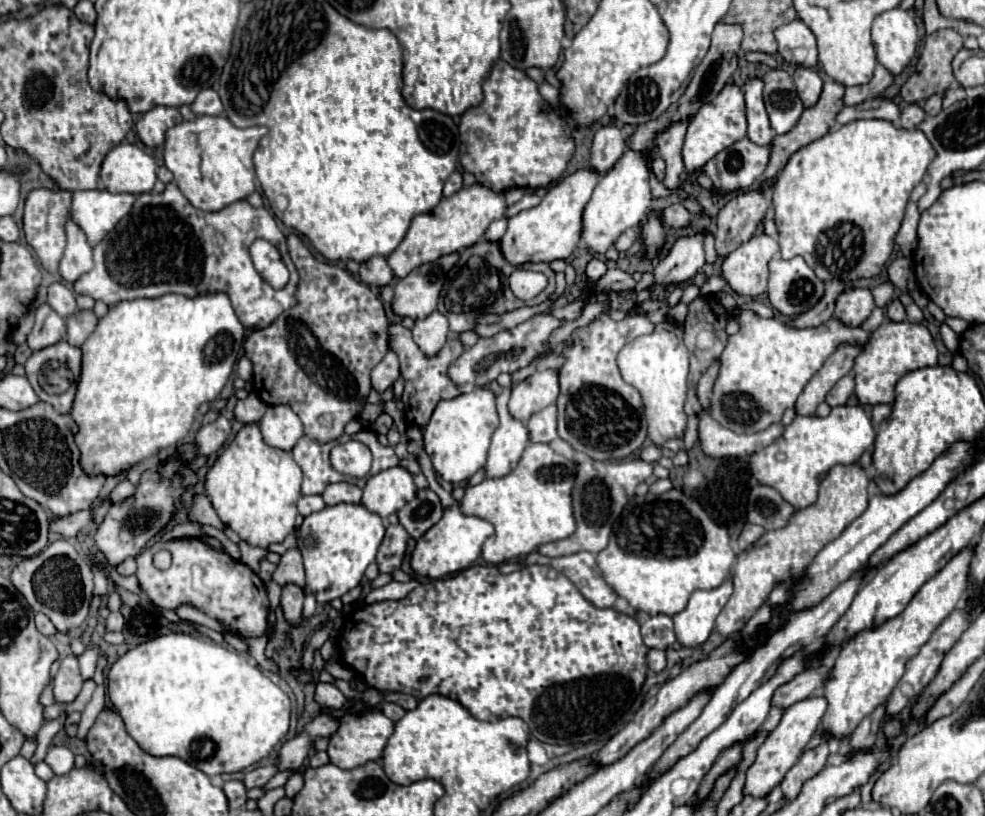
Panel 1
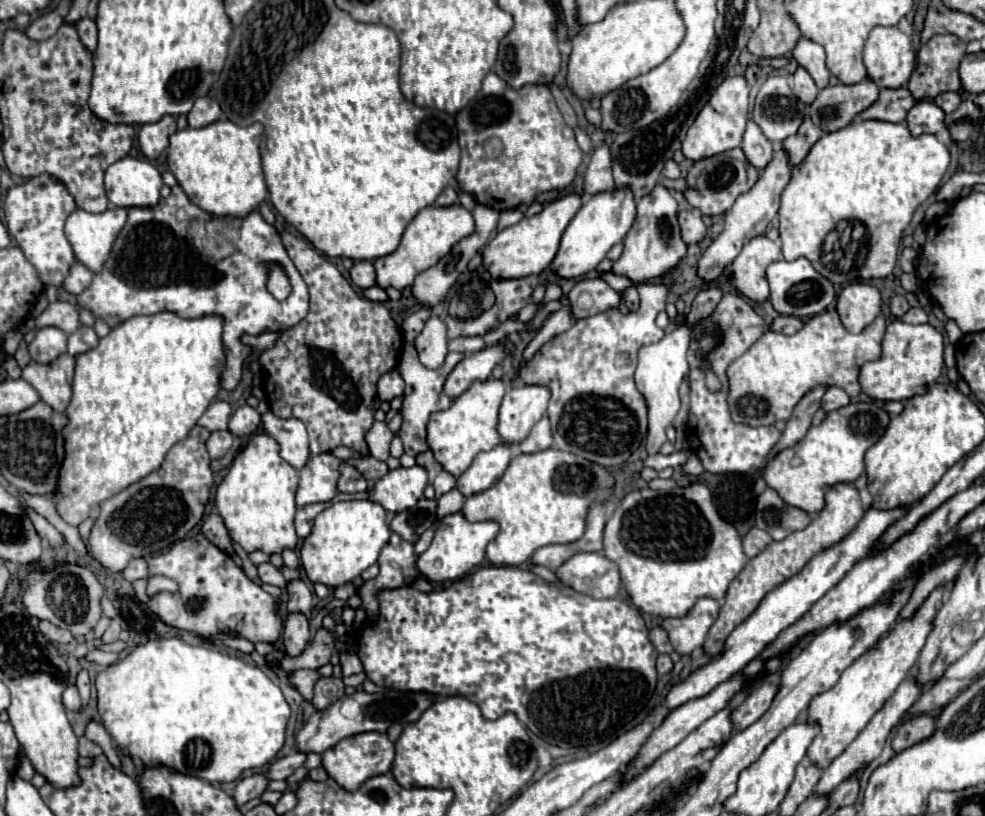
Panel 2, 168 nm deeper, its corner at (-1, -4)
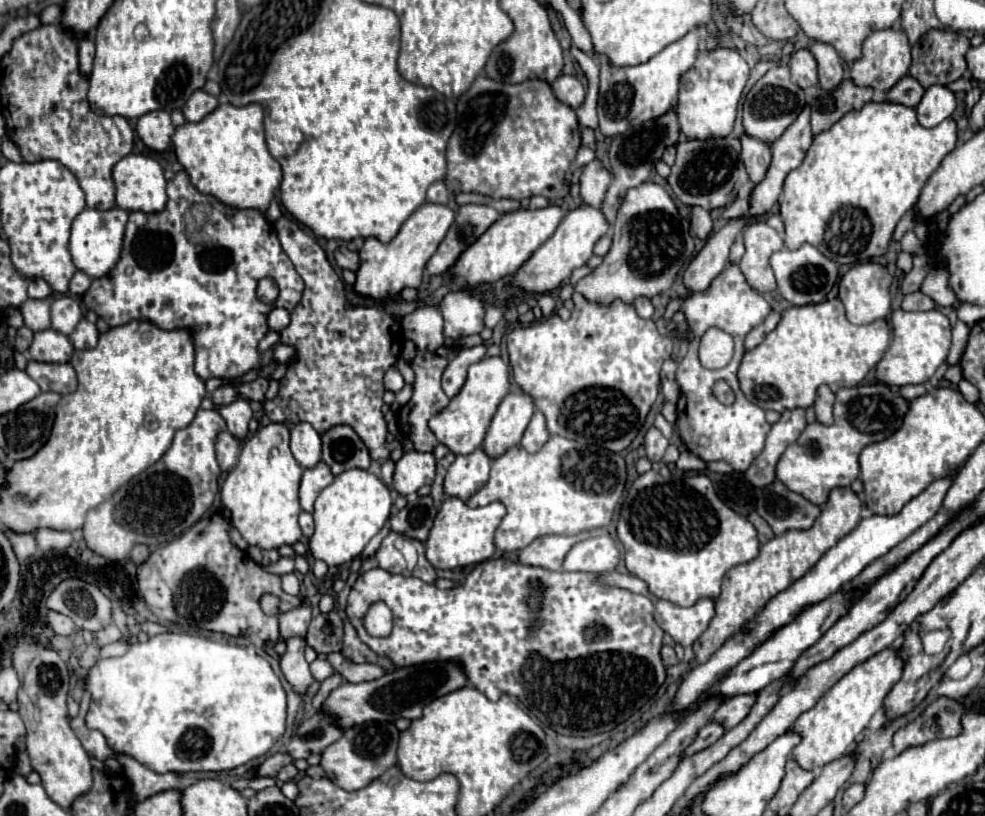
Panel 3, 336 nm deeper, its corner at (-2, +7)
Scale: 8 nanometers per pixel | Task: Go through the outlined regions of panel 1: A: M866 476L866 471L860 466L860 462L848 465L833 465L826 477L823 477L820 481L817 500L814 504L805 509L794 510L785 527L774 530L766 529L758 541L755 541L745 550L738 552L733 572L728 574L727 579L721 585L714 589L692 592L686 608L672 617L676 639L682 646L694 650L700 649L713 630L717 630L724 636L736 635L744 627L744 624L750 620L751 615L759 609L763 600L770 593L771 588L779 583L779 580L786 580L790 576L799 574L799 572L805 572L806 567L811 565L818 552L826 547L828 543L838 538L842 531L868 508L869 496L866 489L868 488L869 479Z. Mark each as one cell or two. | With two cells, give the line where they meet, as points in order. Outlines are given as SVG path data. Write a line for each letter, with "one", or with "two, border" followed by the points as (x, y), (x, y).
A: two, border (732, 573), (732, 590), (715, 618), (715, 629)

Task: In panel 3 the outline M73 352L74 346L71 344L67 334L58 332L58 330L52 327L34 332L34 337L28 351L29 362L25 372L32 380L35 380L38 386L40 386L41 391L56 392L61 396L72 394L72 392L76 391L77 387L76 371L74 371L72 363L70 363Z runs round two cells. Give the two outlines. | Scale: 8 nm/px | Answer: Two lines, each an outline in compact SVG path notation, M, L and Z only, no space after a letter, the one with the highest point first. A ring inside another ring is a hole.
M48 327L34 332L28 356L38 362L63 363L72 359L73 352L74 346L68 335Z
M29 358L26 374L35 380L41 391L56 392L61 396L76 391L77 375L72 363L38 362Z

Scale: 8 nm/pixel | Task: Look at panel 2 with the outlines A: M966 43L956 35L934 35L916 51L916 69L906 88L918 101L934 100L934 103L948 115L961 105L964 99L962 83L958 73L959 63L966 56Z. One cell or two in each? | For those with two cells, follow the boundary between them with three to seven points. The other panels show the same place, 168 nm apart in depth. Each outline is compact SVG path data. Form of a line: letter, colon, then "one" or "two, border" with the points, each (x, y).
A: two, border (962, 93), (959, 91), (945, 91), (939, 93), (933, 99)

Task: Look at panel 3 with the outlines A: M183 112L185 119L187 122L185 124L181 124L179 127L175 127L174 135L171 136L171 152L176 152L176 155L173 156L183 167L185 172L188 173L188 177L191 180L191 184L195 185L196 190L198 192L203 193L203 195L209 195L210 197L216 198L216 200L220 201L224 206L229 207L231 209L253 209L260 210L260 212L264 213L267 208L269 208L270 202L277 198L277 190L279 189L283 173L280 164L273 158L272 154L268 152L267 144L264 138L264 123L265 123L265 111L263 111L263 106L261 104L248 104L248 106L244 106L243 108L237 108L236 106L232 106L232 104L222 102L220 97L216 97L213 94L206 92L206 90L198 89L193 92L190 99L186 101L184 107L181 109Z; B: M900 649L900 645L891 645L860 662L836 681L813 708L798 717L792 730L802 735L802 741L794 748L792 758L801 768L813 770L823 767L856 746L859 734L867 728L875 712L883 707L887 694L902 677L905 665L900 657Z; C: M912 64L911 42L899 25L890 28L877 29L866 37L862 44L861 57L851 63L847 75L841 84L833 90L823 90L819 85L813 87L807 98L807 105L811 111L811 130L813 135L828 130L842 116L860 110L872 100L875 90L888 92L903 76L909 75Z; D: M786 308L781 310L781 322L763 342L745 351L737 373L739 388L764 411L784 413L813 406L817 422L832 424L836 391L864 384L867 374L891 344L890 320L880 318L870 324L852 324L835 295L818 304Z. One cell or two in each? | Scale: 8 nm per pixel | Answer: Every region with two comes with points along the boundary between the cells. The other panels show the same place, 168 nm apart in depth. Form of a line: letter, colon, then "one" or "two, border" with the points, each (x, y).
A: two, border (220, 100), (199, 121), (187, 122)
B: one
C: two, border (847, 75), (855, 83), (866, 85), (874, 91)
D: two, border (835, 392), (825, 383), (822, 383), (816, 389), (813, 405)

